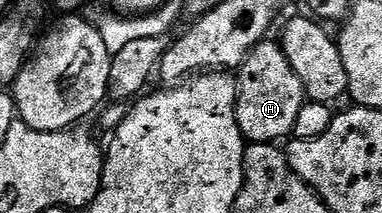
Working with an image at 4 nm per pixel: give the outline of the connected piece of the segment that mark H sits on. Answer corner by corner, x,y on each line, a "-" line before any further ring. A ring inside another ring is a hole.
267,38
251,50
249,58
237,69
238,125
243,140
251,144
282,142
293,133
296,117
308,97
300,78
295,74
290,59
281,43

